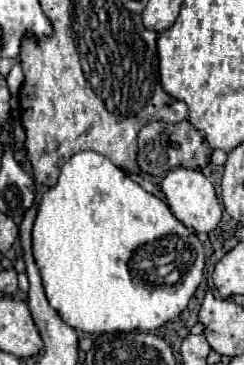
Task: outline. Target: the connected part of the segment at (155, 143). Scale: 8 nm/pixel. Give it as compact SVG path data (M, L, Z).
M189 120L177 122L177 124L165 124L165 122L149 122L139 130L137 136L137 164L143 170L143 174L149 176L165 176L171 168L183 166L183 168L201 168L203 162L209 162L211 148L205 142L205 134L197 130Z

